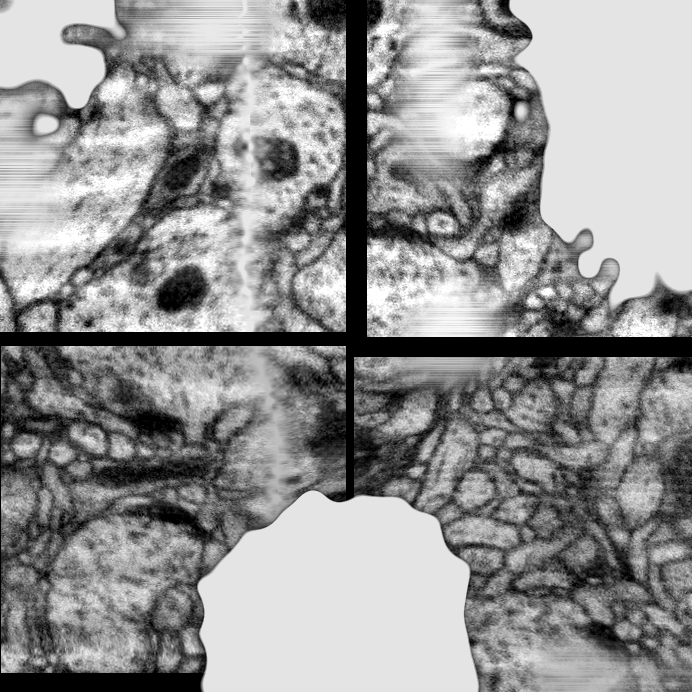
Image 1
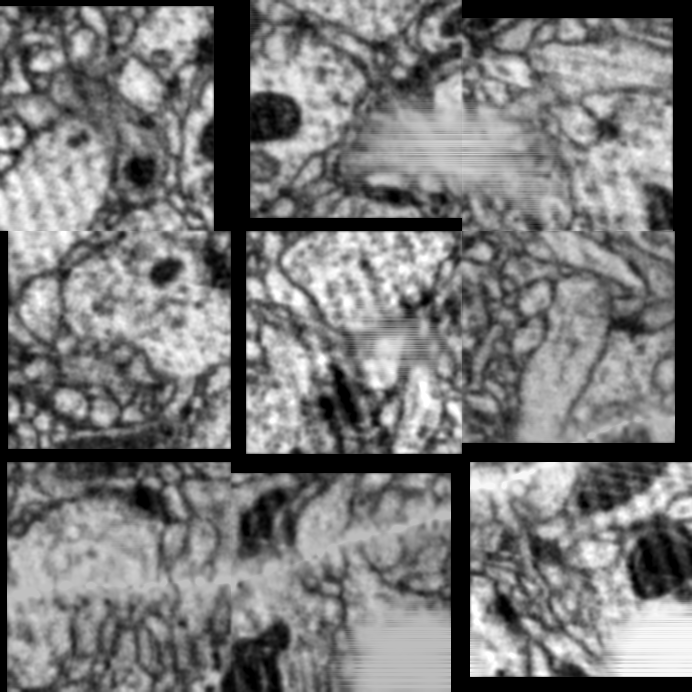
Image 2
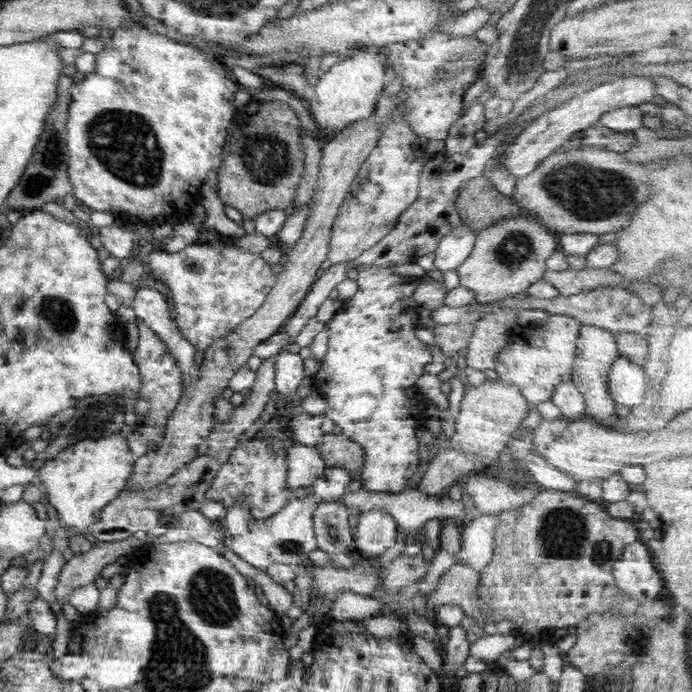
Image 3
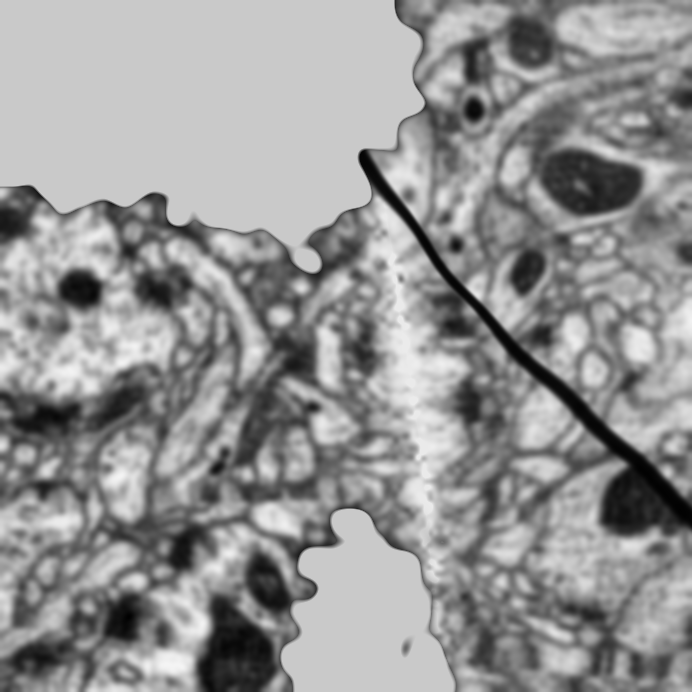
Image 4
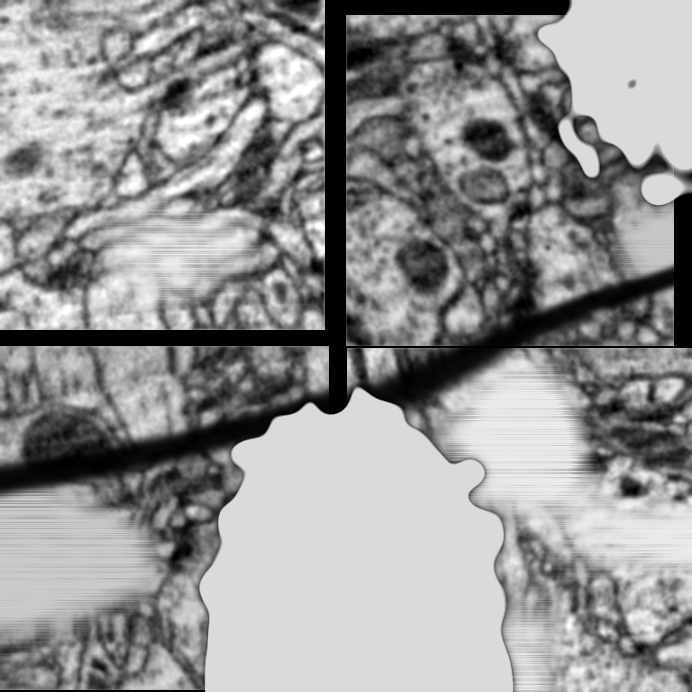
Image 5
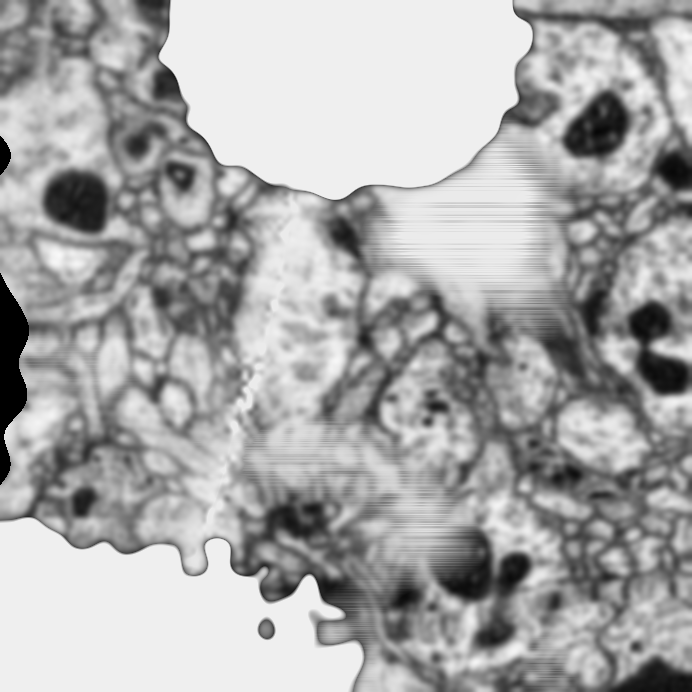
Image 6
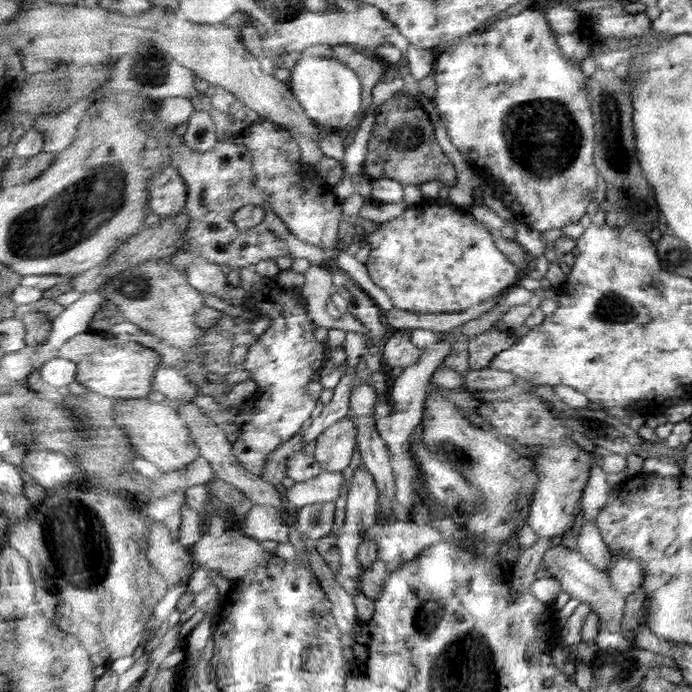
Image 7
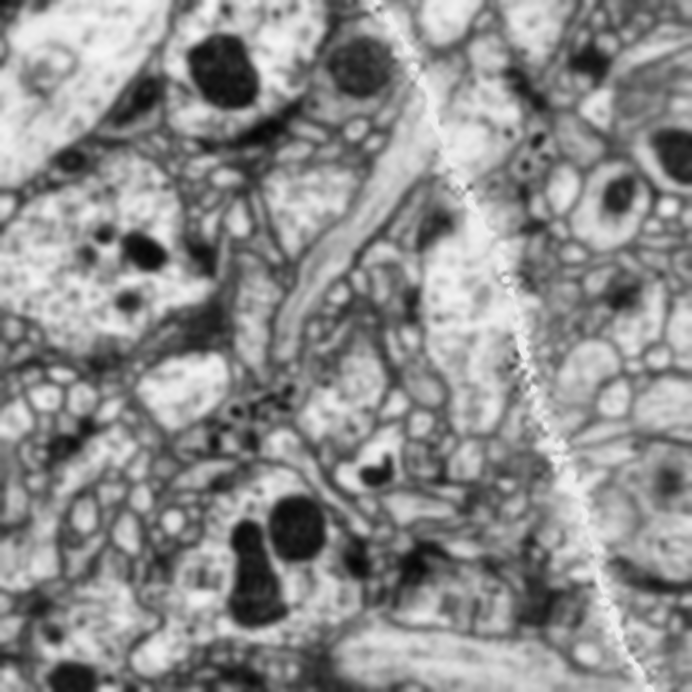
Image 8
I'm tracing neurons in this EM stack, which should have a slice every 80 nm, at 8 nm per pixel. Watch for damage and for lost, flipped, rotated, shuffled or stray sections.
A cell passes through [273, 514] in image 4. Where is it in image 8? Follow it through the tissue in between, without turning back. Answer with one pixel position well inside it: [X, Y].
[375, 467]

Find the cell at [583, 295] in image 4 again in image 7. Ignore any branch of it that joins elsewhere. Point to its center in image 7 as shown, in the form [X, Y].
[6, 334]

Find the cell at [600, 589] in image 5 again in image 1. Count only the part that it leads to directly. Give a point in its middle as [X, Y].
[171, 608]

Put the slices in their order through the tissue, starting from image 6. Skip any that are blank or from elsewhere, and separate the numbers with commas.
6, 8, 3, 4, 7, 1, 2, 5

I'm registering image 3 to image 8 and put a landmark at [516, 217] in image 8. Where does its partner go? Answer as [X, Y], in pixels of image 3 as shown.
[410, 269]

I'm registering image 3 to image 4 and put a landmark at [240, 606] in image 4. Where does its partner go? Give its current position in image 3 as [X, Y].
[180, 614]

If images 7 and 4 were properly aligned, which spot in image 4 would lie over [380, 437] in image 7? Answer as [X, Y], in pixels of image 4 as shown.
[272, 410]

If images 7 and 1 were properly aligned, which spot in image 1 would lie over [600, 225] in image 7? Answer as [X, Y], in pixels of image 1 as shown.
[210, 209]

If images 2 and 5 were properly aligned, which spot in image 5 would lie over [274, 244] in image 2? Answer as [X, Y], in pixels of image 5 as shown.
[467, 255]

